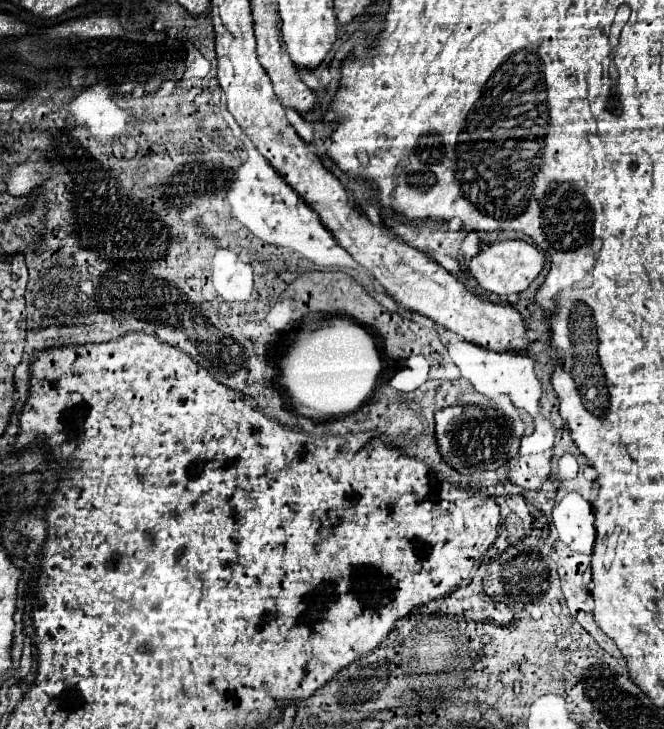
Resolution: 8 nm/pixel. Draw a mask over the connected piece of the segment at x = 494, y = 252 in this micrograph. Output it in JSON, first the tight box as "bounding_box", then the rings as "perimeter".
{"bounding_box":[469,240,545,298],"perimeter":[[[505,240],[505,242],[495,242],[487,250],[473,256],[469,262],[469,274],[477,280],[477,284],[483,290],[507,298],[509,294],[523,292],[537,278],[543,264],[545,264],[545,254],[535,244],[525,240]]]}

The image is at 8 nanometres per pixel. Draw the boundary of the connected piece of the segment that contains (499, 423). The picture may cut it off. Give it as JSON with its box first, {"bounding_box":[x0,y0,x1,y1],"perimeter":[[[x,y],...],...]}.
{"bounding_box":[435,406,519,474],"perimeter":[[[449,406],[435,414],[435,434],[441,456],[461,474],[477,470],[495,470],[519,454],[519,436],[509,422],[491,408],[481,406]]]}

